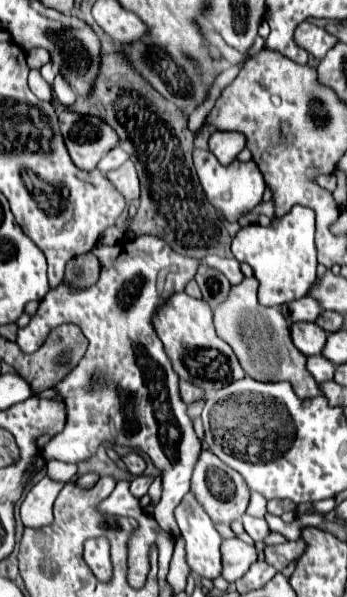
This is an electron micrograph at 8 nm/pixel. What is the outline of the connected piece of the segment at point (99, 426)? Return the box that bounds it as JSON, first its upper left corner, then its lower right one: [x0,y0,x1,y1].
[16,234,244,544]

